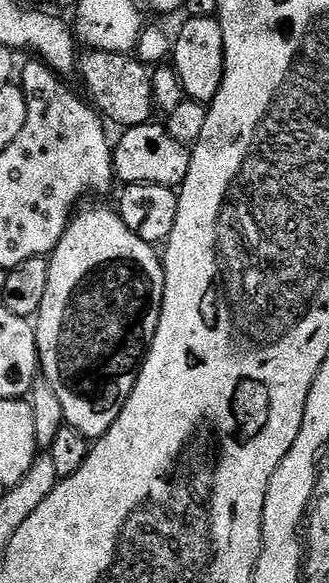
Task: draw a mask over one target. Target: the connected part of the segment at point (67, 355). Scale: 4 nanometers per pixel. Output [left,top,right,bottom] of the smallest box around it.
[35,207,165,442]

